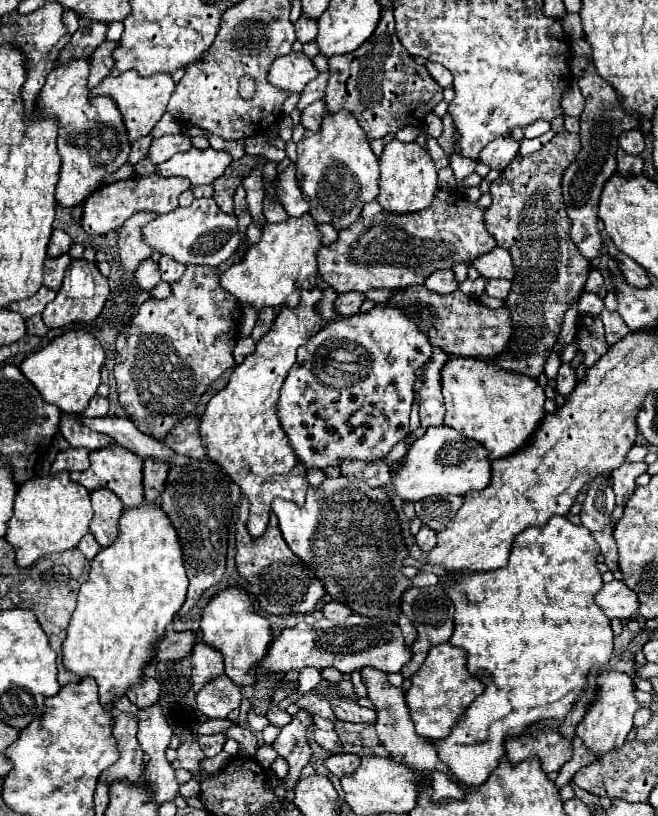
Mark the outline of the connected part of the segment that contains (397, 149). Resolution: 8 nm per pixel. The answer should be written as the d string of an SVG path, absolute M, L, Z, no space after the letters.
M396 138L388 142L384 146L384 152L380 154L380 194L378 194L380 206L396 214L418 212L430 206L434 194L436 194L436 168L428 150L416 142L406 144Z

